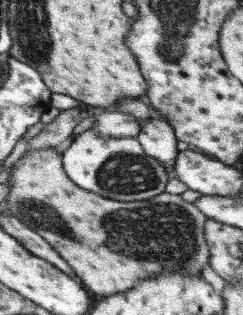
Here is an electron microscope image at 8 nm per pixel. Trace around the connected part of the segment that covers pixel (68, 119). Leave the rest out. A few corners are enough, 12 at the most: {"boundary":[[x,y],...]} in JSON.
{"boundary":[[86,105],[60,111],[26,152],[67,144],[74,127],[87,116]]}

